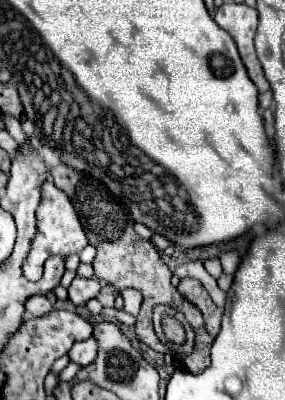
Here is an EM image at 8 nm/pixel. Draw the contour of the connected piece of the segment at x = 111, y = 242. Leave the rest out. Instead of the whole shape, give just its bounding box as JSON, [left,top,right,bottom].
[52,165,214,373]

